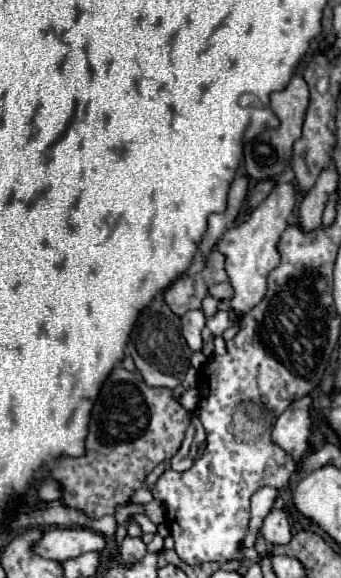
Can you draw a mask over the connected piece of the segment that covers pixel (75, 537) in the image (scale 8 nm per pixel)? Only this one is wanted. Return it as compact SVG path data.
M51 528L33 544L33 552L41 558L63 562L65 558L73 558L83 552L99 552L103 546L105 538L89 528Z

